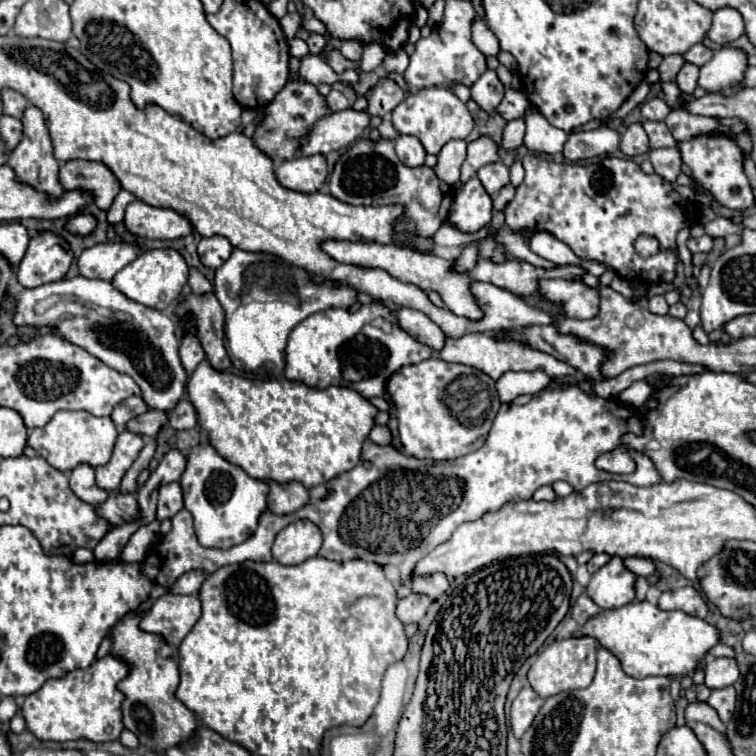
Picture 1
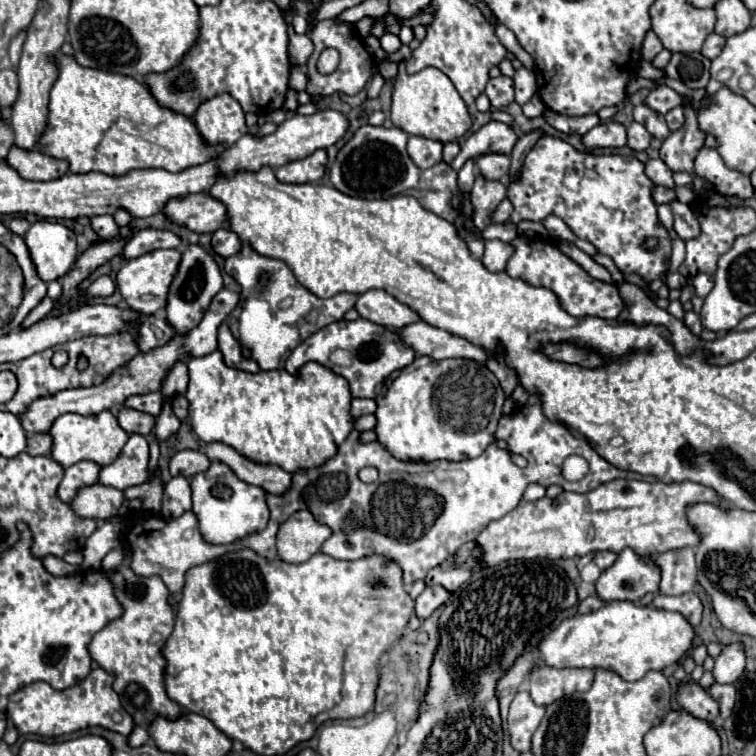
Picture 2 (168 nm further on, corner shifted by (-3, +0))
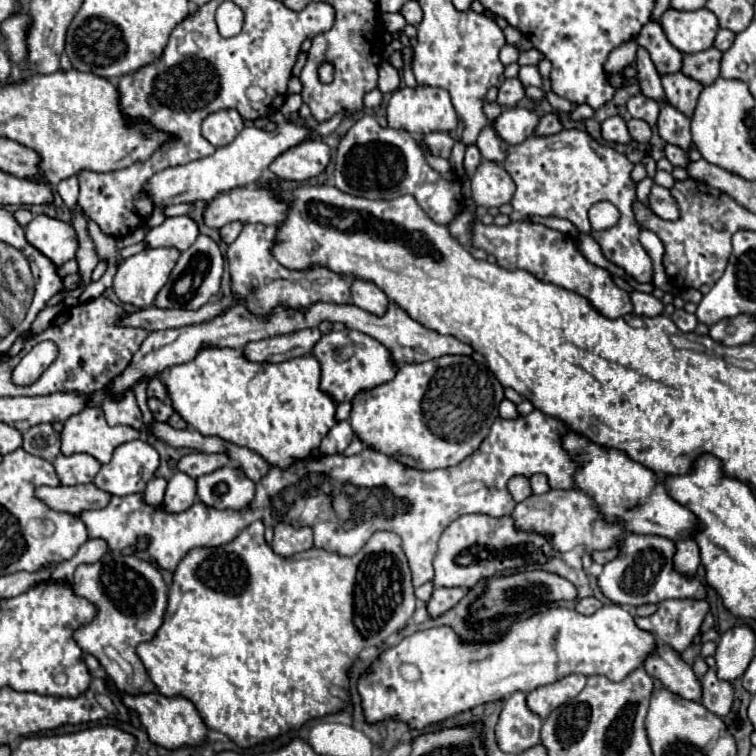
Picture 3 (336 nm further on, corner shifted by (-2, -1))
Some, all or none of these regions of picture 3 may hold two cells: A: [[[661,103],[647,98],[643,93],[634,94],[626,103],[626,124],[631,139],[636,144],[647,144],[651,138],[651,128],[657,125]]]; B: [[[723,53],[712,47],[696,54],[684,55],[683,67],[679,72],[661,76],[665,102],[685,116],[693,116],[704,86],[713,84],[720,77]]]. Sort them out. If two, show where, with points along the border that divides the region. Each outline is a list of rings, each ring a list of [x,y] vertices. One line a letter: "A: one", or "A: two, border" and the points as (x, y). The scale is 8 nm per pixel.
A: two, border (629, 117), (643, 119), (651, 127)
B: two, border (680, 71), (697, 79), (704, 85)

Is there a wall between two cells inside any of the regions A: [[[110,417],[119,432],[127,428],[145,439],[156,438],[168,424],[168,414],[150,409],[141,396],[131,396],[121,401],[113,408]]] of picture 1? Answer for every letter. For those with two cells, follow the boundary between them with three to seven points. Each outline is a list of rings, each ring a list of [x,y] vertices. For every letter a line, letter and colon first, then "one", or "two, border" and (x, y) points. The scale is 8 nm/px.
A: two, border (149, 409), (133, 416), (125, 424), (126, 427)

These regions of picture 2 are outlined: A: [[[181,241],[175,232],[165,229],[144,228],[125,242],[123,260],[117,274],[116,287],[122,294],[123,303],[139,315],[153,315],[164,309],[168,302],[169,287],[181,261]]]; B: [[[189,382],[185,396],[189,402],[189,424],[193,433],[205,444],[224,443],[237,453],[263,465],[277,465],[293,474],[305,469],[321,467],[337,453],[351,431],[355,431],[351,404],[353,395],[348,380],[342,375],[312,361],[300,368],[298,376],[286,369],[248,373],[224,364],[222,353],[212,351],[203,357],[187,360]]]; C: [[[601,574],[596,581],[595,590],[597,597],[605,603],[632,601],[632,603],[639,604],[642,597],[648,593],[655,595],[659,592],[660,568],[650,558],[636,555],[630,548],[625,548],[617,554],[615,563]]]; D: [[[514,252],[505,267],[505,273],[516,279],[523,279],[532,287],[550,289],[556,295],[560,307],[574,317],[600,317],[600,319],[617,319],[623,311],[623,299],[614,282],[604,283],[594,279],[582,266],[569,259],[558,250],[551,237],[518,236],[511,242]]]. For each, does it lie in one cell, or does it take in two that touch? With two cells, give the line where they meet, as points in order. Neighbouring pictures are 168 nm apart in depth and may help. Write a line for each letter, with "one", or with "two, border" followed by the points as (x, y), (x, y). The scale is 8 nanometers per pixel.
A: two, border (179, 249), (176, 247), (156, 248), (124, 261)
B: one
C: one
D: one

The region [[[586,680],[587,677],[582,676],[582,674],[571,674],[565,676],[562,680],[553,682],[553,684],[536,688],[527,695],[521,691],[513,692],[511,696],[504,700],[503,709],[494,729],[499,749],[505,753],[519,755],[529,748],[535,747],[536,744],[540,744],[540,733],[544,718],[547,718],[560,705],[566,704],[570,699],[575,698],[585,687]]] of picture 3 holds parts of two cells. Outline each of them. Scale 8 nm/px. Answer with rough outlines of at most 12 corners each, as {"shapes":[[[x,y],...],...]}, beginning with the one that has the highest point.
{"shapes":[[[571,674],[527,693],[527,706],[547,718],[575,698],[587,677]],[[526,694],[503,703],[494,733],[499,749],[519,755],[540,744],[544,719]]]}

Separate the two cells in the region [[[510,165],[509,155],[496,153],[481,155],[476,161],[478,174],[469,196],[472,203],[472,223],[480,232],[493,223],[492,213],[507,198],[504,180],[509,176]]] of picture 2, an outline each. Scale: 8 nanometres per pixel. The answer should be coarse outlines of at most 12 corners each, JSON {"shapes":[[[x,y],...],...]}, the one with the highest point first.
{"shapes":[[[509,155],[478,157],[476,171],[488,181],[509,176]],[[477,174],[469,196],[472,223],[481,232],[507,198],[504,181]]]}

